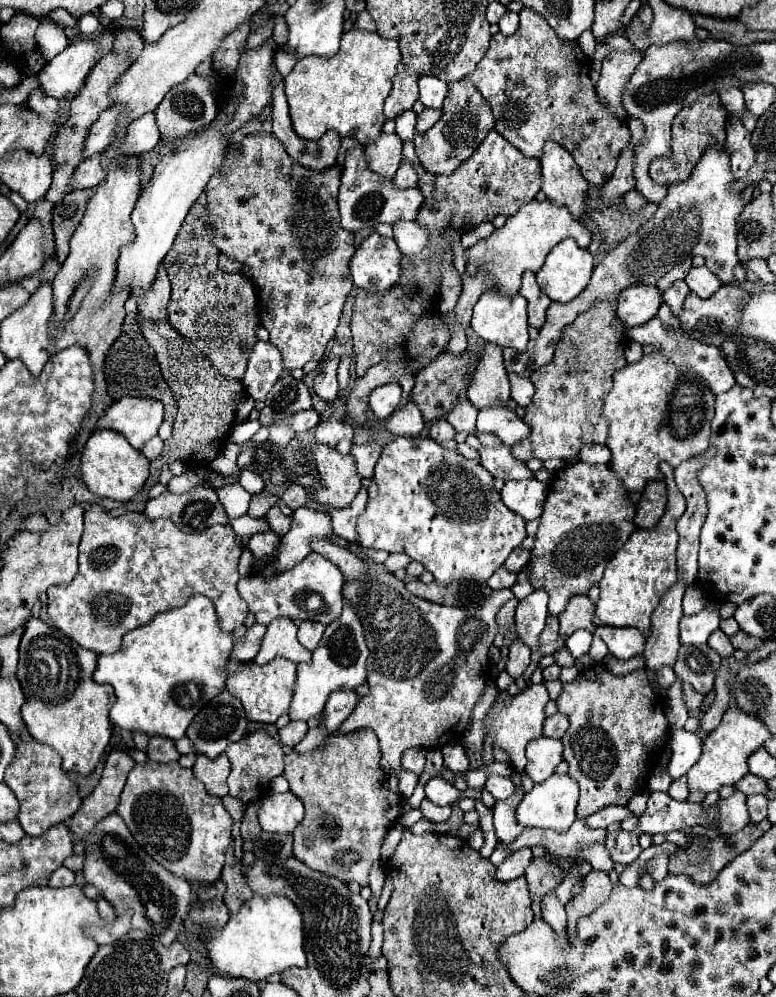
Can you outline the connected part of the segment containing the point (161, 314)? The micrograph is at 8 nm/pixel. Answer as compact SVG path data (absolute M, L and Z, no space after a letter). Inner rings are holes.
M160 265L150 291L140 295L138 299L138 311L146 321L160 323L168 319L168 309L166 309L168 301L170 301L170 279L166 275L166 269Z

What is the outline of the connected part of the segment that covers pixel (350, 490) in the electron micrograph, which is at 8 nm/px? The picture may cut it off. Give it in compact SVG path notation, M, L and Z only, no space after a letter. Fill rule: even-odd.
M324 445L308 447L306 459L314 465L318 475L318 483L312 487L314 499L336 509L348 507L362 487L362 477L356 473L354 459L350 455L340 455L334 447Z

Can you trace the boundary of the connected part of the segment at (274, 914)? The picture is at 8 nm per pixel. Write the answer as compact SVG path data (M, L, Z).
M254 895L224 927L208 929L204 939L212 967L232 977L260 981L290 967L306 967L302 911L282 895L270 895L268 899Z

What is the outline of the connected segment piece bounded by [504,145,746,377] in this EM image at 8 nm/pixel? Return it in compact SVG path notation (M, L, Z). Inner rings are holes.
M708 147L708 151L702 155L702 159L698 161L698 165L694 167L694 171L692 171L692 175L686 179L686 181L682 181L682 183L676 183L676 185L670 185L670 187L676 187L676 191L668 191L668 195L664 197L664 201L658 205L658 211L656 211L656 215L644 225L644 227L640 227L634 235L630 235L628 239L624 239L618 247L614 247L608 255L604 255L602 257L602 261L594 267L594 273L592 273L592 279L590 279L590 283L588 283L588 287L586 287L586 291L582 291L582 295L578 295L578 299L572 299L570 303L550 303L550 307L548 307L548 313L546 313L546 325L540 329L540 333L538 333L538 337L536 339L532 339L530 343L528 343L528 349L526 349L526 353L522 353L520 357L516 357L516 355L508 355L506 357L506 349L504 349L504 365L506 365L506 371L508 373L518 373L518 375L522 375L522 377L530 377L534 371L538 371L540 367L544 367L546 363L550 363L552 361L552 357L554 357L554 347L556 347L556 343L558 343L558 339L560 339L560 335L562 335L562 329L566 327L566 325L570 325L576 317L578 317L578 313L582 313L582 311L586 311L596 299L602 299L602 297L606 297L606 295L612 295L612 293L620 293L620 291L624 291L626 287L630 287L630 285L656 285L656 281L666 273L666 271L670 271L674 265L678 265L680 261L688 259L688 257L692 257L692 255L702 255L704 259L706 259L706 265L710 267L710 271L726 285L726 283L730 283L730 281L734 281L734 269L740 265L740 259L738 259L738 253L736 253L736 219L738 219L738 215L742 213L742 207L746 205L744 201L742 201L742 193L736 193L736 191L732 191L732 181L734 181L734 175L732 175L732 171L730 171L730 159L728 159L730 155L724 151L724 149L720 149L720 147ZM680 211L684 211L686 213L686 217L680 217L678 213Z

